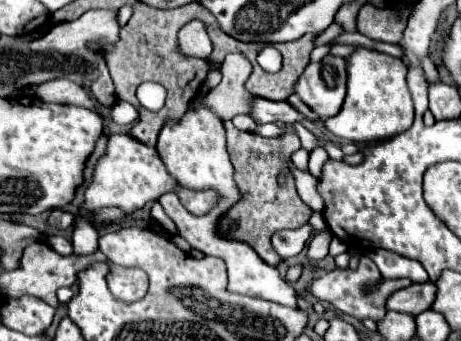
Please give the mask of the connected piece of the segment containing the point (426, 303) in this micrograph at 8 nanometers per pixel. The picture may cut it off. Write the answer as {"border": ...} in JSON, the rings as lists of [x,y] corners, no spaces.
{"border":[[[431,281],[413,283],[413,285],[393,293],[387,299],[387,309],[389,311],[403,311],[403,313],[419,315],[419,313],[431,309],[431,305],[435,301],[435,293],[437,293],[437,287]]]}

